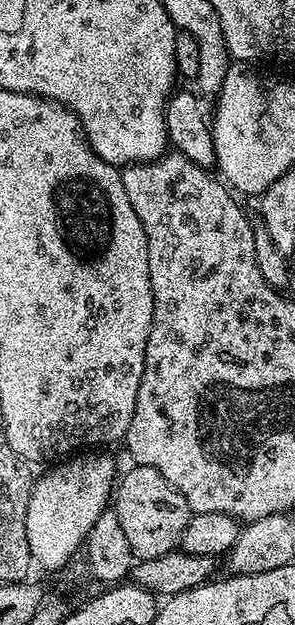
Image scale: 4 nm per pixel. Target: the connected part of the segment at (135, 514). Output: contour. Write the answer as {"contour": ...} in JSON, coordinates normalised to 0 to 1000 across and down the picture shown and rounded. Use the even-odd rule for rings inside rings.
{"contour":[[[444,746],[427,762],[403,765],[380,794],[380,816],[403,829],[407,842],[444,874],[458,896],[556,891],[607,874],[651,819],[637,802],[529,750]]]}

